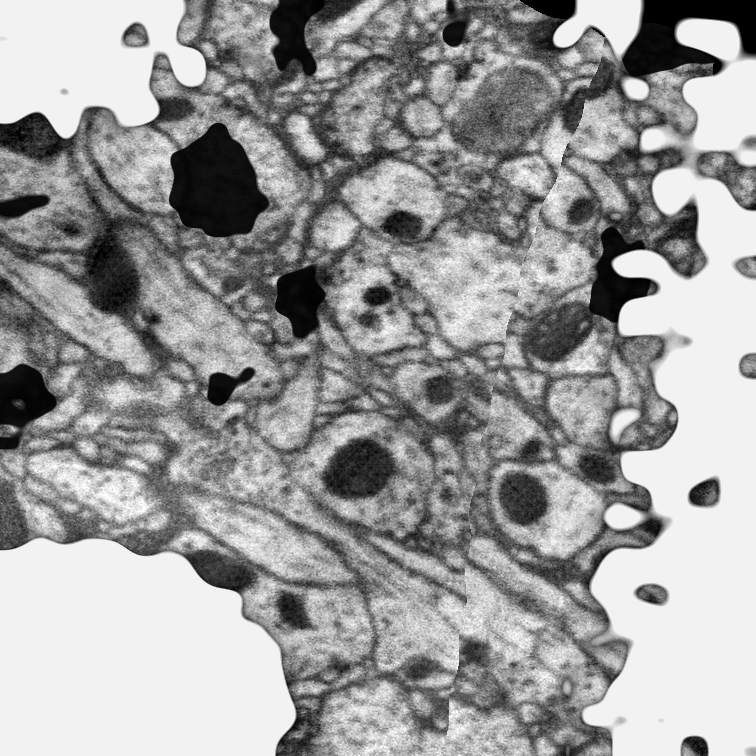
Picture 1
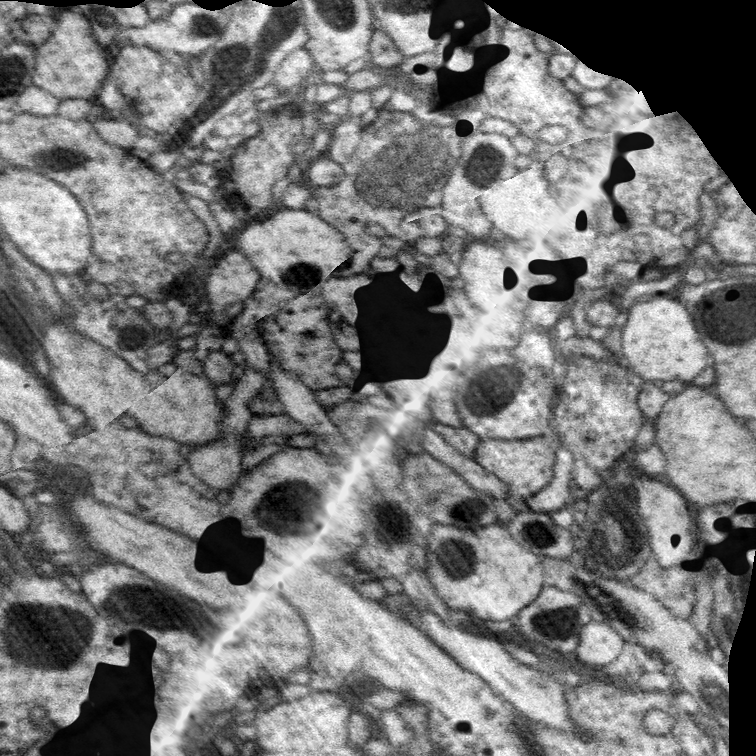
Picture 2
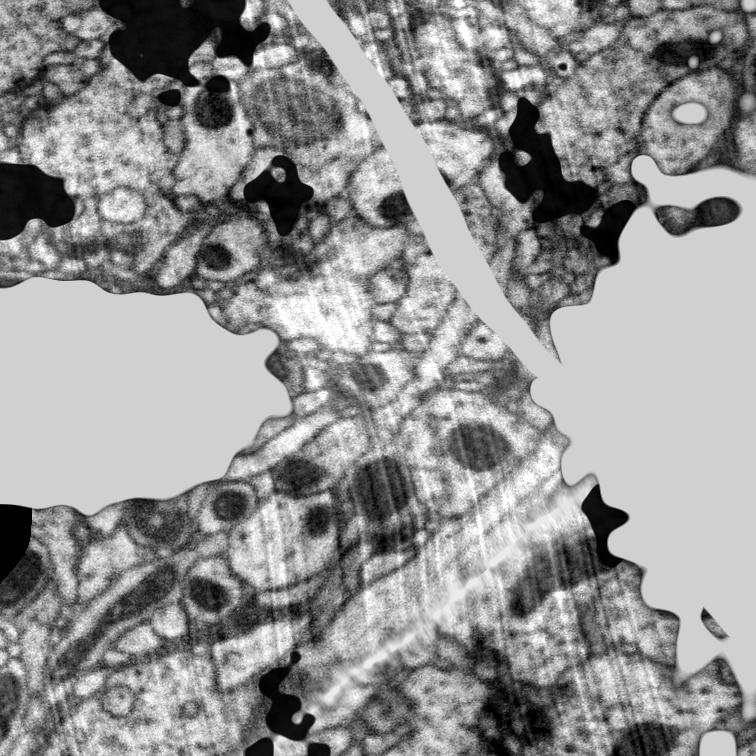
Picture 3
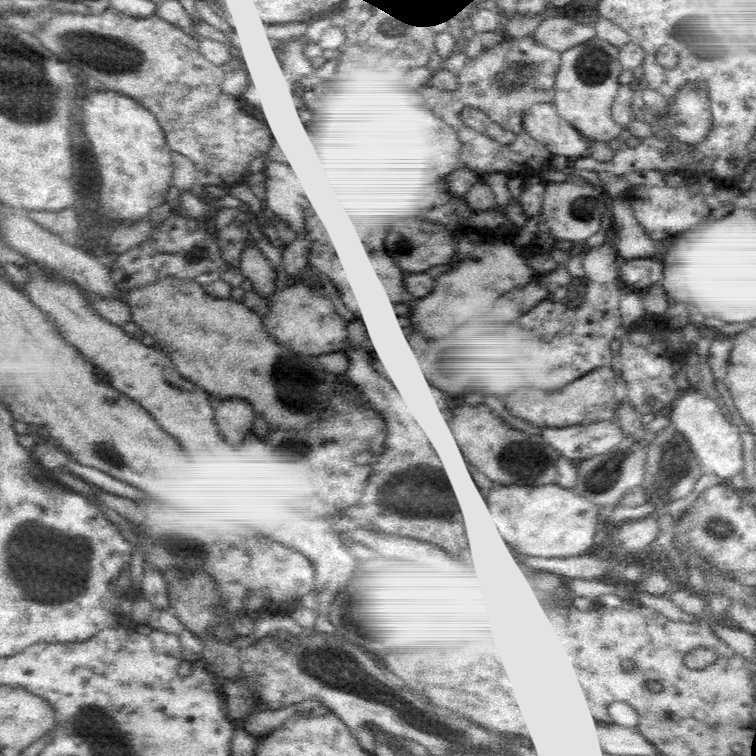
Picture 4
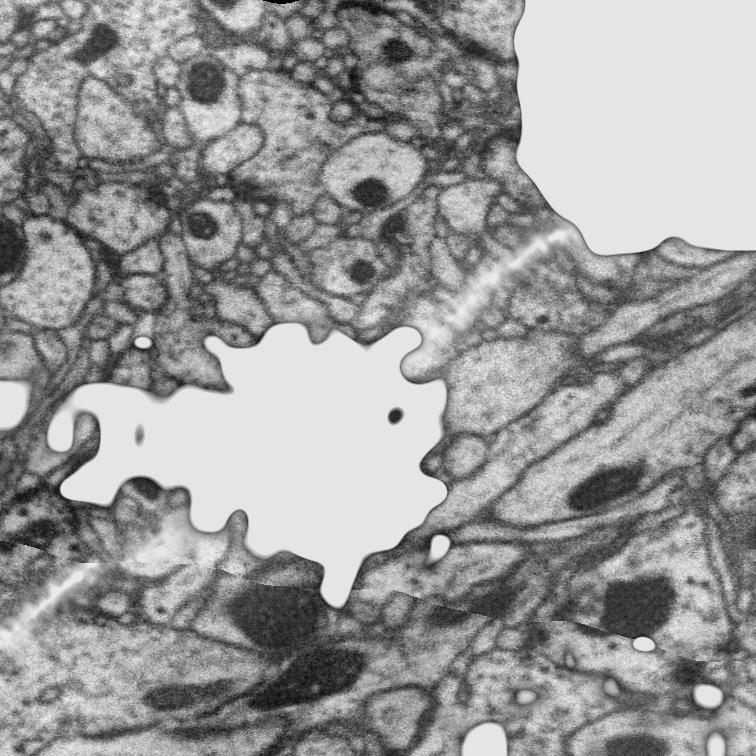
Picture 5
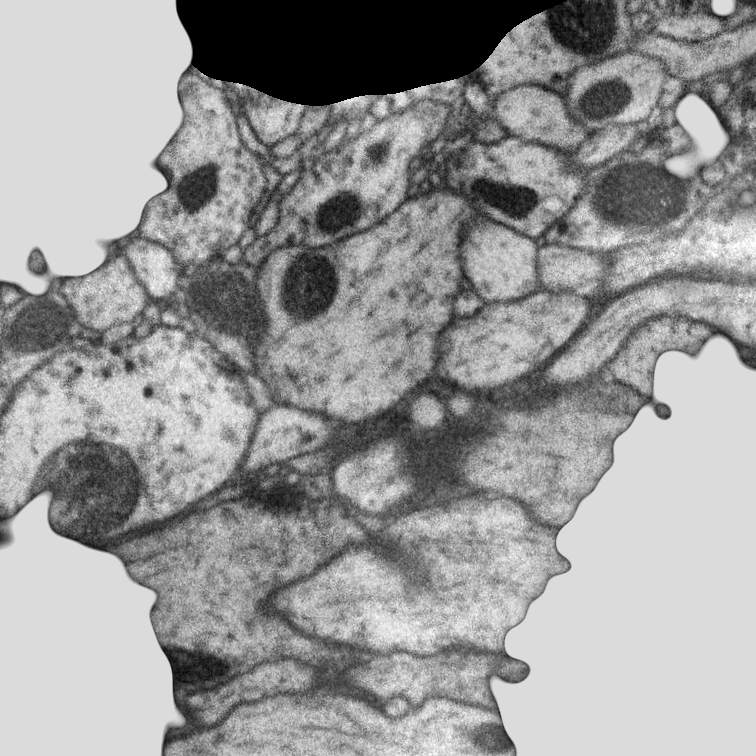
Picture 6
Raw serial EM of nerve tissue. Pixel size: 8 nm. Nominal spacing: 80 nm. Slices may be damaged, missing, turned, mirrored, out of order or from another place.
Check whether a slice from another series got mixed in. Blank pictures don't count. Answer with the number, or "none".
6

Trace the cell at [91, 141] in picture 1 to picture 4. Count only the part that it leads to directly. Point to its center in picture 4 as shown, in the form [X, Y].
[129, 144]

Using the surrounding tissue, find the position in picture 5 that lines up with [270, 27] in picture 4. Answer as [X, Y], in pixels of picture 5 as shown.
[511, 61]

